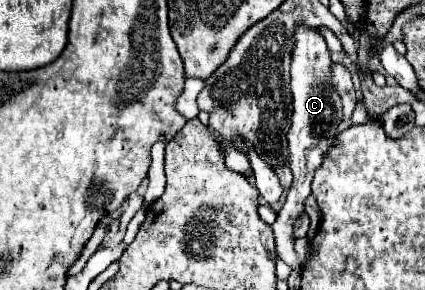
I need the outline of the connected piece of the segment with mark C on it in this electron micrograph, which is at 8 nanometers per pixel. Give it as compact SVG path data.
M300 25L296 29L296 45L292 51L292 71L290 71L294 113L292 113L292 125L288 131L288 151L290 151L290 167L292 167L294 183L288 191L284 206L278 213L278 221L272 225L276 233L276 251L280 259L292 269L300 267L294 253L294 227L292 225L304 212L304 203L310 195L312 175L322 163L322 157L328 151L328 147L332 147L334 137L338 135L338 123L342 121L342 103L330 83L330 65L332 65L332 59L330 59L330 53L322 35L316 29L306 29Z

